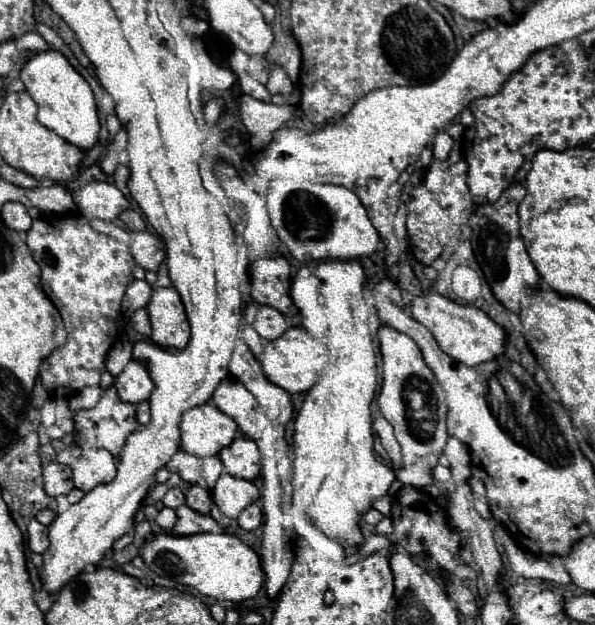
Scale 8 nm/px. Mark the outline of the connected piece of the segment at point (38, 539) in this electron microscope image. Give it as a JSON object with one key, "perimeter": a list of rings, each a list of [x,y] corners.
{"perimeter":[[[34,518],[28,520],[28,548],[36,554],[42,554],[48,548],[48,536],[46,526],[38,524]]]}

